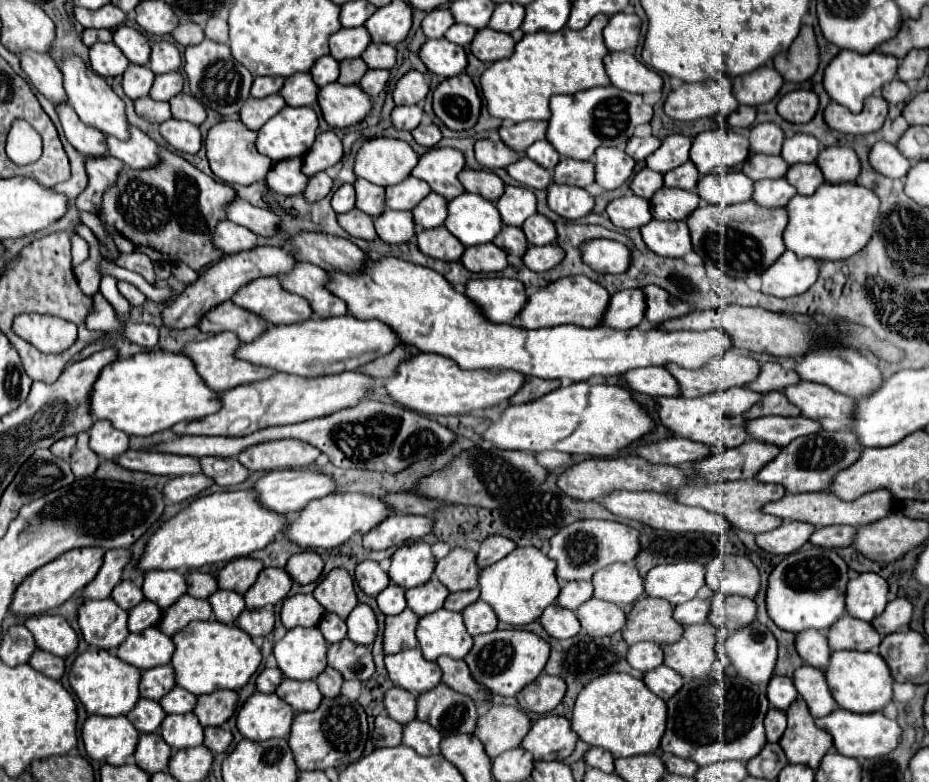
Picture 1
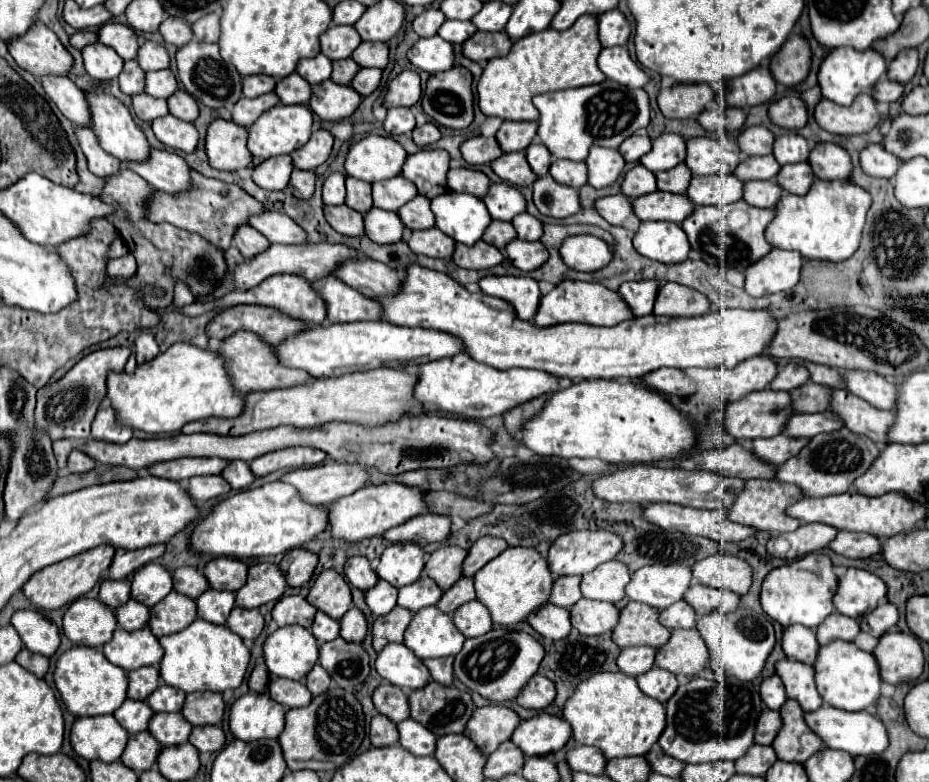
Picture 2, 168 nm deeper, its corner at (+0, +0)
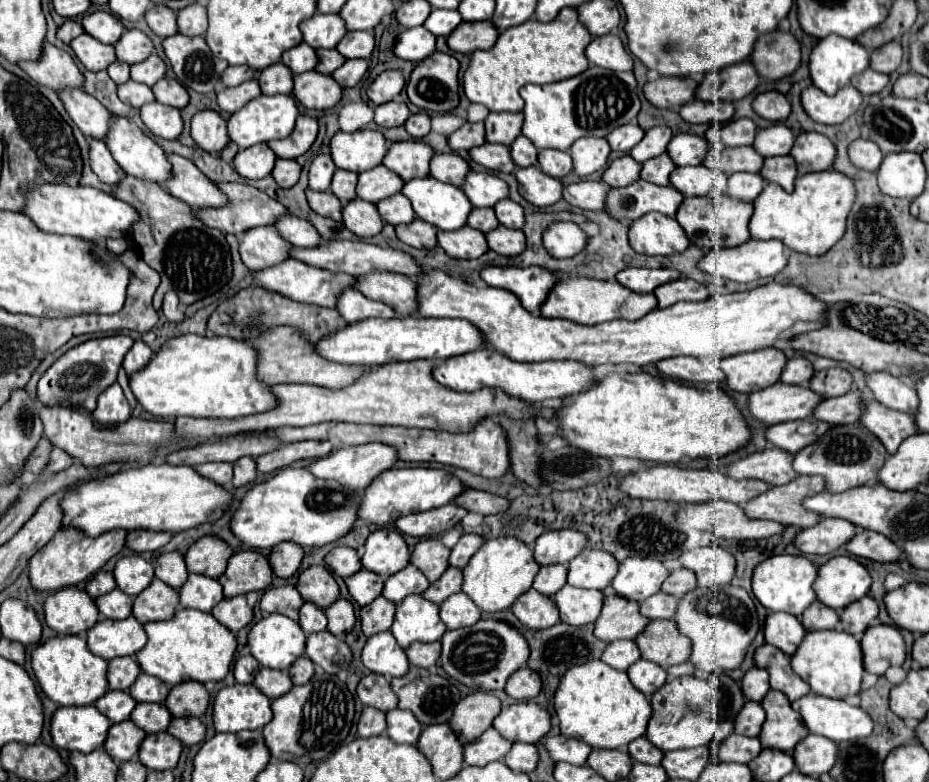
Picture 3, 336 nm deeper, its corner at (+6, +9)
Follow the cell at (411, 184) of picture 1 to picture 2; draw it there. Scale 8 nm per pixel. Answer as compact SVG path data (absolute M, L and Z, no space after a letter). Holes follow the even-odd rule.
M402 175L386 179L386 181L378 181L372 185L374 207L386 209L386 211L398 211L402 205L406 205L416 195L418 195L416 185L404 179Z

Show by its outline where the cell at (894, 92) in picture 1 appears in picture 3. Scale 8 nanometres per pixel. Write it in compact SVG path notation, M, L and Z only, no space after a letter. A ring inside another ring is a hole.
M866 68L862 74L858 74L858 78L852 78L852 86L860 90L860 94L878 94L884 86L888 84L888 76L880 74L872 68Z

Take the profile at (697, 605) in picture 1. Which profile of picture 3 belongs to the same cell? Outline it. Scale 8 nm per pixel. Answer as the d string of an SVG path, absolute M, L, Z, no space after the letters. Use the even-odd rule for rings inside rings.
M658 592L640 604L640 614L650 620L672 618L674 612L676 612L676 598L670 594L664 594L664 592Z

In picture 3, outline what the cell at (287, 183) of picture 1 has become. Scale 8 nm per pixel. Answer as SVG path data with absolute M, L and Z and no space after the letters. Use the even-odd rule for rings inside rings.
M250 146L234 156L234 168L242 178L264 178L274 168L276 154L266 146Z

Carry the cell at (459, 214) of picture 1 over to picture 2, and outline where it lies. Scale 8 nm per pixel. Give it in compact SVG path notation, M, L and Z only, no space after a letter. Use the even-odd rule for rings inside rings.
M448 191L438 195L432 199L432 211L436 215L436 227L464 245L478 243L492 223L484 201L468 193Z

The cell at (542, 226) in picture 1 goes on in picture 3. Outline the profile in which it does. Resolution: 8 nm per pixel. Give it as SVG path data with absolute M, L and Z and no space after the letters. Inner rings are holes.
M504 198L494 204L494 212L498 216L498 222L506 228L522 228L524 224L524 212L522 206L512 202L510 198Z

